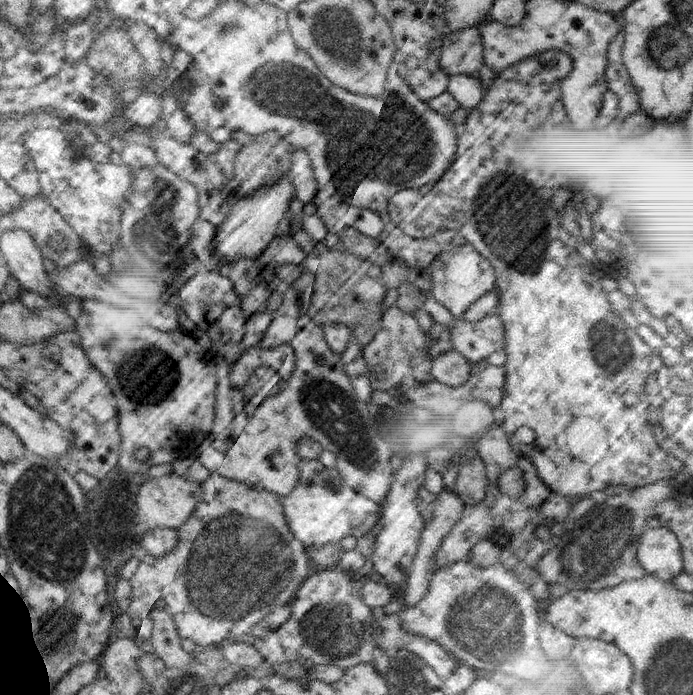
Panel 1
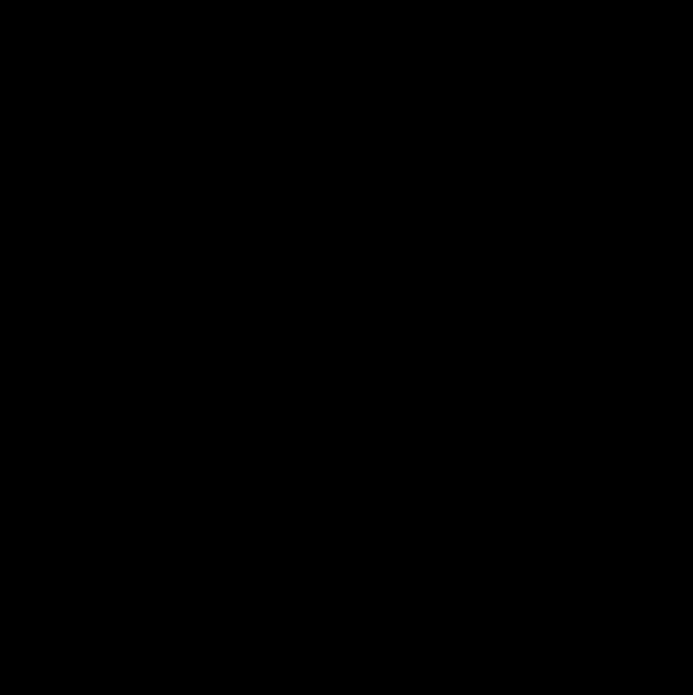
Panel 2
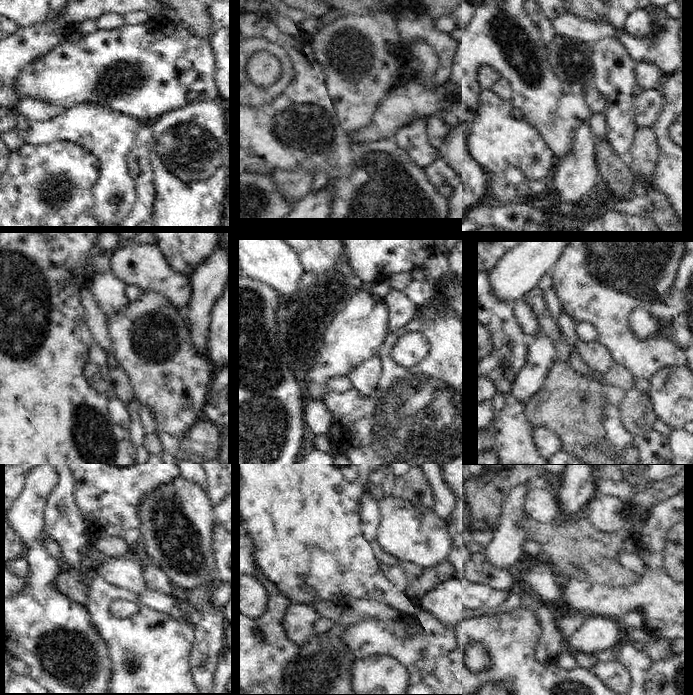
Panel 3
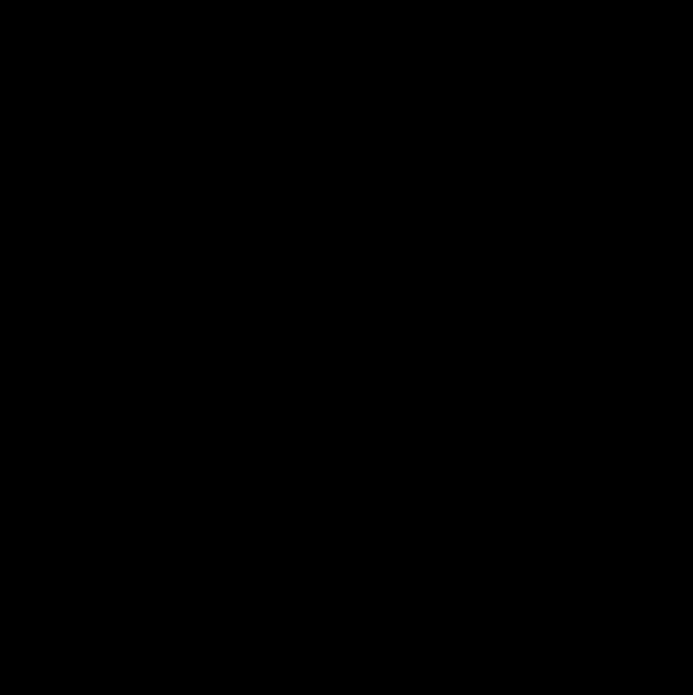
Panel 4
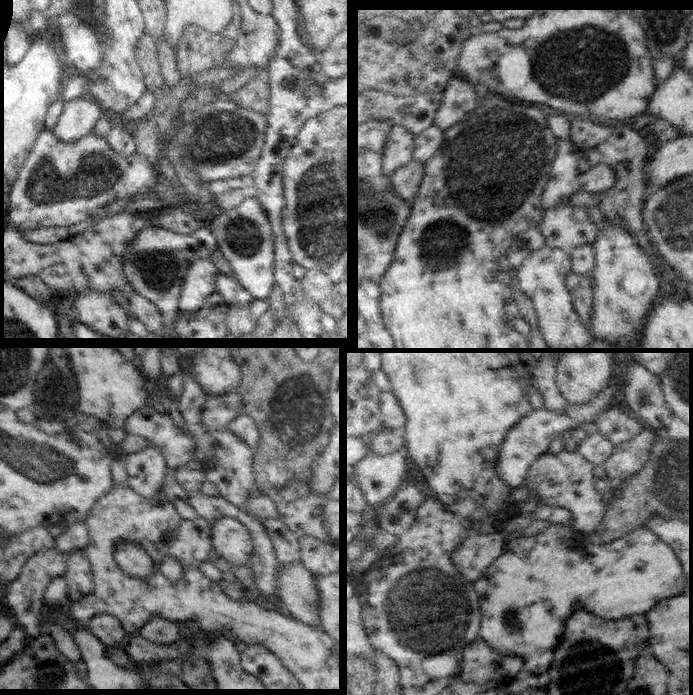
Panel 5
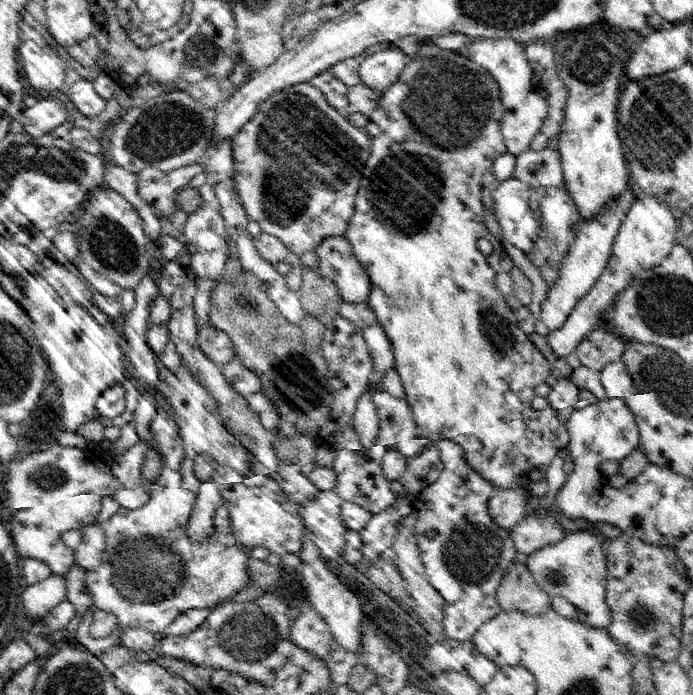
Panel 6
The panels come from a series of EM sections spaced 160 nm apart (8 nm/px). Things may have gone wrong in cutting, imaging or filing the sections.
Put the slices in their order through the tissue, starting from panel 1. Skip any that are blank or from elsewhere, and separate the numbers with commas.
1, 3, 6, 5

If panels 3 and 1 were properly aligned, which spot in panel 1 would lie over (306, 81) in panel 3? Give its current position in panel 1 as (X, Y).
(277, 35)

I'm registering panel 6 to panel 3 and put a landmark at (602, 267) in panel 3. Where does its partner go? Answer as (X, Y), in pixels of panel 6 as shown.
(266, 161)

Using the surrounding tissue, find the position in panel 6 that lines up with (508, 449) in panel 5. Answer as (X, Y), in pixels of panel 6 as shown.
(504, 384)

